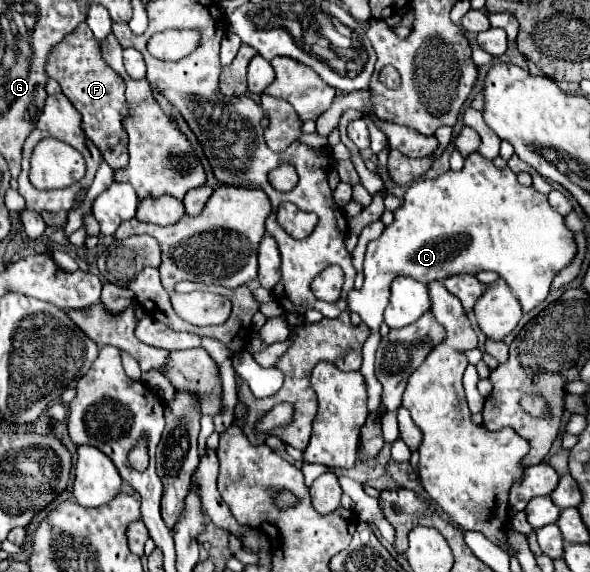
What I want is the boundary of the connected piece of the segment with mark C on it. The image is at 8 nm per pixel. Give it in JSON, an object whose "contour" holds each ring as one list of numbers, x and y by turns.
{"contour":[[472,153,460,171,446,171,434,181,420,179,412,183,404,195,404,205,398,211,394,211,394,223,386,227,378,239,368,243,364,257,364,285,360,291,354,289,348,297,348,309,358,313,371,330,371,335,363,345,363,361,360,368,368,385,368,413,375,414,378,410,383,391,381,383,376,379,375,354,381,339,379,329,380,323,384,321,382,313,390,303,390,285,394,277,406,275,428,285,430,281,442,281,458,273,476,275,480,269,494,271,510,285,512,293,518,297,522,305,522,311,528,313,548,297,554,275,566,265,570,265,574,257,574,233,566,227,564,215,552,209,548,197,538,193,532,185,520,185,514,171,510,171,508,167,496,169,492,161,484,159,478,153]]}

